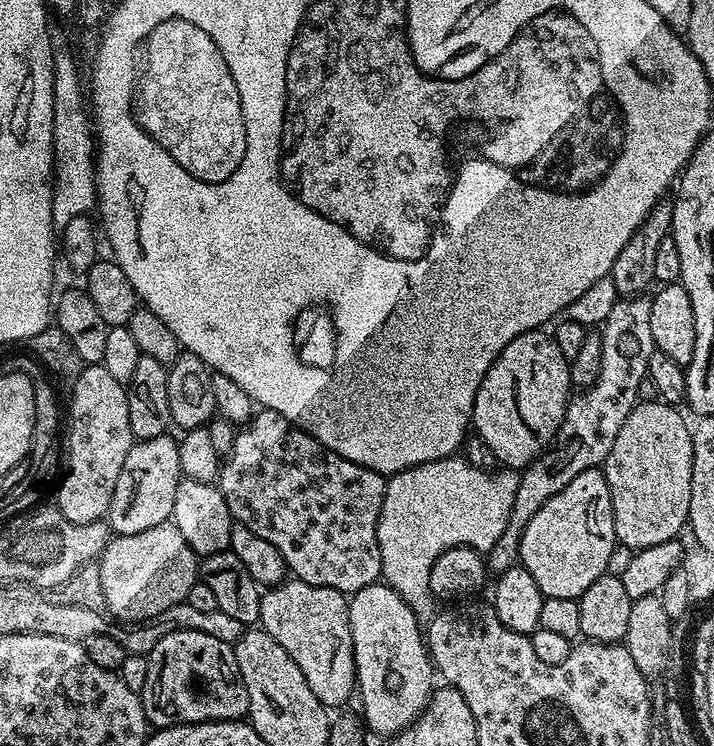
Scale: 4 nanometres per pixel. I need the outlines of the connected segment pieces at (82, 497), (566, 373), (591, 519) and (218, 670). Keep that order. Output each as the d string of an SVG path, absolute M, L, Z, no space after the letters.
M103 363L85 366L76 380L71 381L72 401L66 404L66 432L68 428L68 469L56 492L55 508L66 522L89 524L104 520L108 514L122 462L130 454L134 437L130 430L128 390L110 375Z
M537 330L518 334L518 338L514 338L514 342L510 342L510 346L502 350L502 354L498 354L490 370L486 370L486 378L482 378L478 386L471 427L508 470L523 470L546 451L556 437L556 431L562 426L562 418L574 392L570 362L564 357L562 350L558 350L555 335L548 333L547 336L546 333L547 331Z
M587 468L574 478L558 494L530 518L530 526L524 528L520 543L519 563L538 582L538 590L542 590L545 598L570 598L579 600L589 586L599 576L609 571L608 563L612 560L612 551L618 548L616 531L614 530L614 510L610 502L610 486L606 486L606 478L600 468Z
M179 629L157 642L147 658L146 686L139 694L144 716L153 729L173 728L176 724L208 724L212 720L243 721L247 717L248 695L238 670L236 650L233 645L222 642L222 638L198 630Z

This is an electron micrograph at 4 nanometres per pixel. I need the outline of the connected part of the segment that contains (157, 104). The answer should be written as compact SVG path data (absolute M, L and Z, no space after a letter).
M166 20L147 33L142 45L142 60L143 56L144 69L136 84L137 122L156 139L157 149L168 152L178 166L194 170L200 180L207 184L229 180L246 154L246 130L238 86L210 34L185 20Z

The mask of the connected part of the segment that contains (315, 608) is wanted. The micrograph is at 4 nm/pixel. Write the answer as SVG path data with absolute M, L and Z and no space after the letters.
M295 578L269 587L261 595L259 627L294 662L298 662L298 670L310 682L310 690L314 690L314 698L322 702L325 708L335 710L339 704L353 699L357 691L356 659L354 658L354 638L350 630L349 597L338 590L330 590L326 586L310 586Z

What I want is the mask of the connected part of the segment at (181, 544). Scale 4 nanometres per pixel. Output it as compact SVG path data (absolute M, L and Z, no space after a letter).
M171 522L150 526L150 530L142 530L142 534L113 535L98 557L98 567L103 607L120 622L141 622L154 619L156 615L185 603L190 590L198 582L196 551L186 542L186 538L182 538L182 530L178 530L178 526Z

